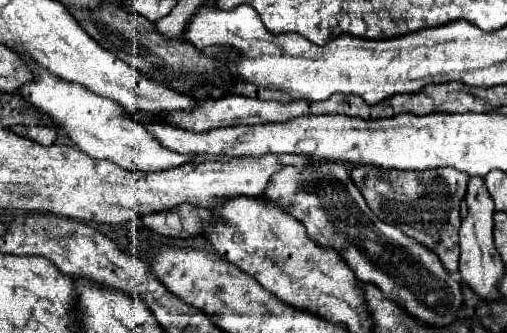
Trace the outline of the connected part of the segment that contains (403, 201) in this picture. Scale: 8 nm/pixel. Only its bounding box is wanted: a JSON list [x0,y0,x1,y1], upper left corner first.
[350,165,470,273]

